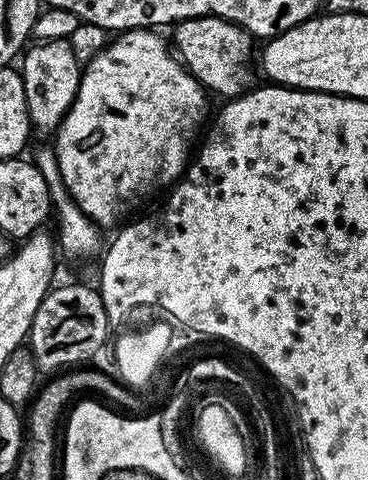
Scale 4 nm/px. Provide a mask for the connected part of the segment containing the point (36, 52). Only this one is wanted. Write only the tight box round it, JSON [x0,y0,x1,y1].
[21,39,81,133]

